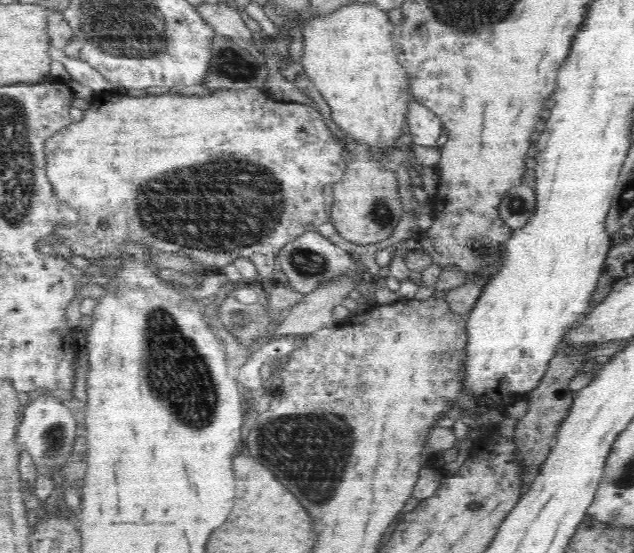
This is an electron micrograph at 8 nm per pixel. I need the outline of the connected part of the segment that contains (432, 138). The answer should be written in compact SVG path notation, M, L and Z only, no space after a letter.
M411 99L408 105L407 123L409 135L413 144L424 147L438 147L438 140L442 136L442 120L430 109Z

